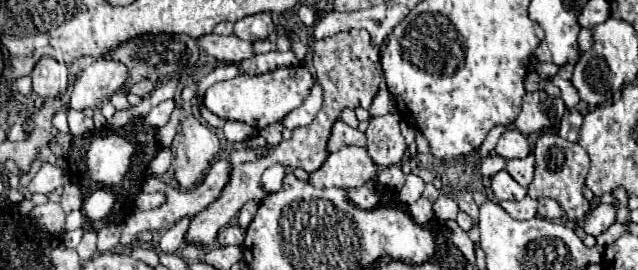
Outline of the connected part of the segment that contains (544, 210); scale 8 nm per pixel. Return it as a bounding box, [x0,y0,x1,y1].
[538,198,564,220]

